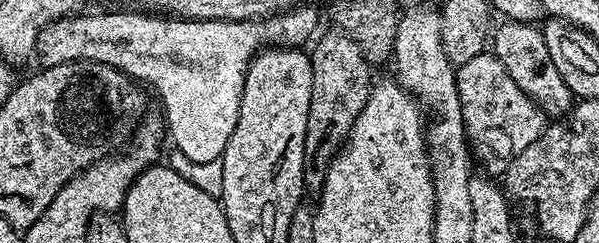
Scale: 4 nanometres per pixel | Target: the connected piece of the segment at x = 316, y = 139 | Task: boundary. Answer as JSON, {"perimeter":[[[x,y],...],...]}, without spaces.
{"perimeter":[[[343,32],[326,34],[314,50],[309,51],[312,64],[312,100],[308,104],[308,128],[304,136],[304,186],[307,191],[321,191],[330,161],[334,159],[346,137],[352,132],[352,124],[368,104],[372,89],[371,62],[358,47],[356,40]]]}

